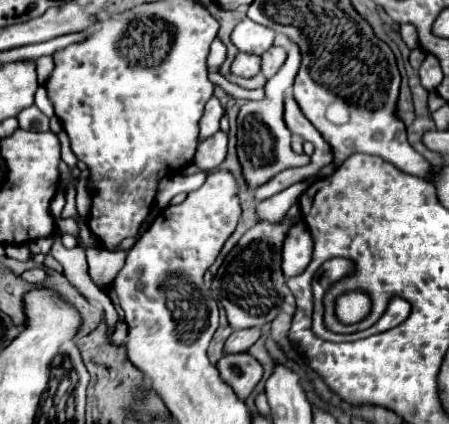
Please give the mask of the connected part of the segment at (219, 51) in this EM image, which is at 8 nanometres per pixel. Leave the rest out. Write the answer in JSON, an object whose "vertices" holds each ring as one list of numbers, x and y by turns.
{"vertices":[[215,39,207,55,207,67,221,67,223,61,225,61,225,45,219,39]]}

